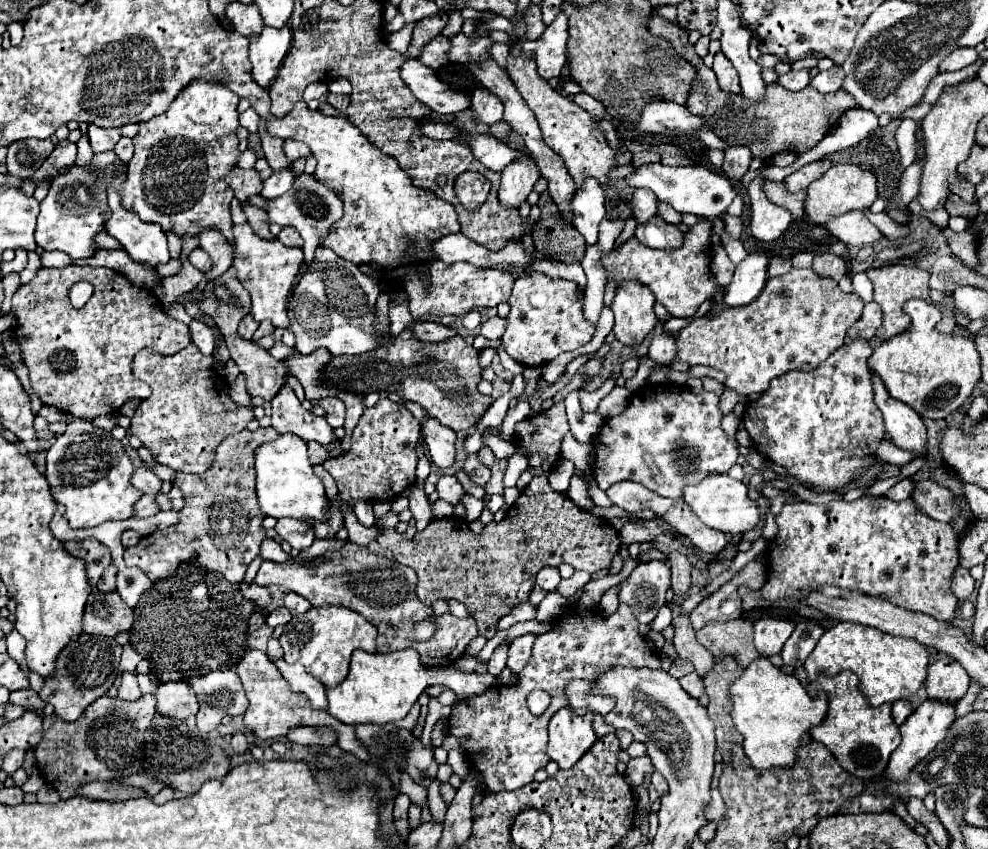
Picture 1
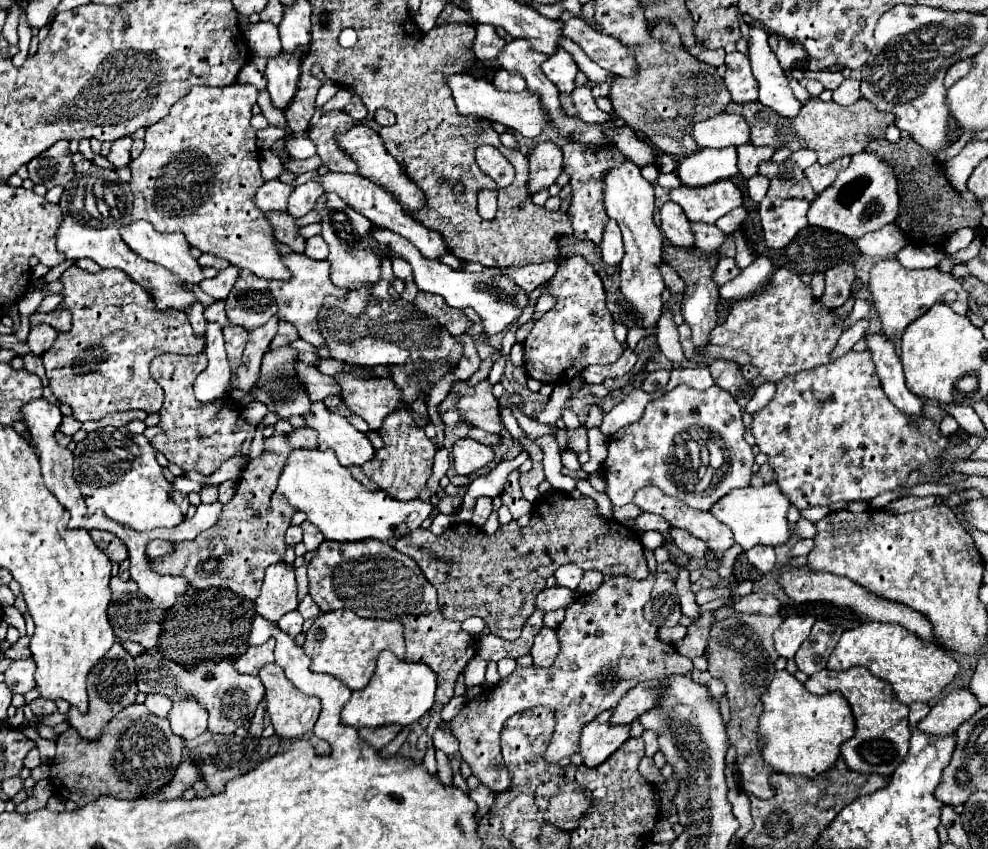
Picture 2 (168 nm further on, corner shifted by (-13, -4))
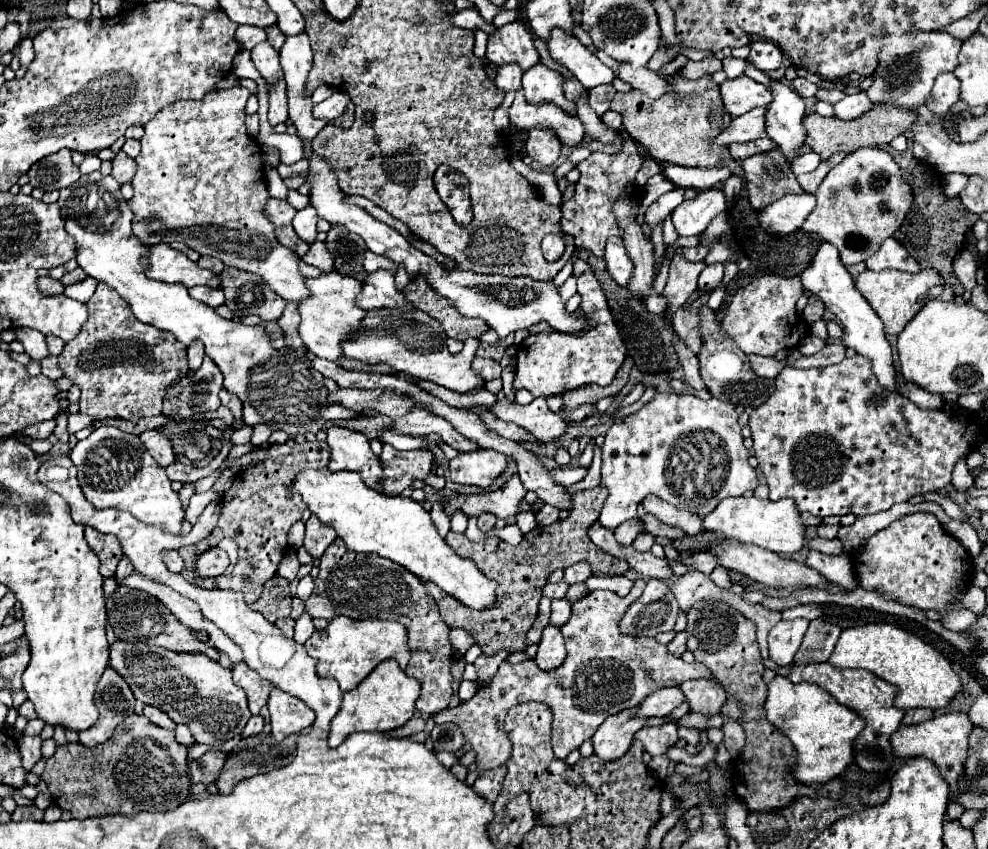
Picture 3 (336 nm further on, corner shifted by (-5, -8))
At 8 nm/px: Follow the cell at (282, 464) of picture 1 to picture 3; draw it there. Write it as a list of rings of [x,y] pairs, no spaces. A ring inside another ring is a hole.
[[[328,468],[300,472],[292,490],[304,498],[310,512],[316,514],[322,524],[332,526],[338,532],[350,550],[362,554],[376,552],[378,556],[404,566],[420,580],[434,582],[444,592],[474,610],[484,610],[496,604],[498,584],[486,578],[470,558],[460,558],[438,534],[430,514],[412,498],[384,496],[368,488],[360,474],[330,472]]]

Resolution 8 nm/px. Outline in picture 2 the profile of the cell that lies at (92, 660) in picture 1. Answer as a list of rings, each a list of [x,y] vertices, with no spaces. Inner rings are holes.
[[[116,642],[108,650],[108,654],[94,666],[92,674],[88,674],[88,698],[90,698],[88,714],[80,714],[76,710],[76,706],[70,706],[68,722],[70,722],[70,726],[74,726],[80,732],[80,736],[84,740],[94,740],[100,736],[100,730],[104,728],[104,724],[110,722],[118,710],[122,710],[124,706],[134,702],[136,692],[138,692],[138,688],[136,688],[134,658],[122,648],[122,644]]]

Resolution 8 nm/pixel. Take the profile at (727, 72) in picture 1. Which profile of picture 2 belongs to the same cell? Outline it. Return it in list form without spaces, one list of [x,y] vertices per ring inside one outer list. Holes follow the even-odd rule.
[[[742,52],[726,54],[724,82],[734,102],[756,102],[758,100],[758,82],[752,76],[750,62]]]

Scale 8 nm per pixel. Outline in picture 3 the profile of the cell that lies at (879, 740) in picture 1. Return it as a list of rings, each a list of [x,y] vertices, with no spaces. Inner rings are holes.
[[[828,662],[792,664],[788,678],[792,682],[814,682],[816,686],[820,686],[822,690],[832,694],[840,704],[852,708],[854,712],[858,712],[866,720],[866,726],[854,744],[854,758],[862,770],[888,772],[894,766],[894,754],[892,754],[892,746],[890,746],[888,738],[898,730],[898,726],[904,718],[904,710],[894,706],[894,698],[896,698],[896,686],[894,684],[888,684],[886,680],[878,678],[876,674],[872,674],[868,670],[834,668]]]

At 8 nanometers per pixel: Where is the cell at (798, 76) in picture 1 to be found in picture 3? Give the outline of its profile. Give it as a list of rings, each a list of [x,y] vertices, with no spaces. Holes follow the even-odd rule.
[[[796,78],[796,80],[792,80],[792,88],[794,88],[802,98],[812,98],[812,96],[816,94],[816,90],[818,90],[818,86],[812,84],[812,82],[806,80],[806,78]]]

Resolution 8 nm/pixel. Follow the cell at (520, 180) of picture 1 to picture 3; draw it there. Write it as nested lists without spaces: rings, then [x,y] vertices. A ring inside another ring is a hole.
[[[532,128],[530,136],[528,136],[528,142],[526,142],[526,148],[528,148],[528,156],[538,166],[546,168],[546,166],[552,166],[558,160],[562,144],[556,138],[556,134],[552,134],[552,130]]]

